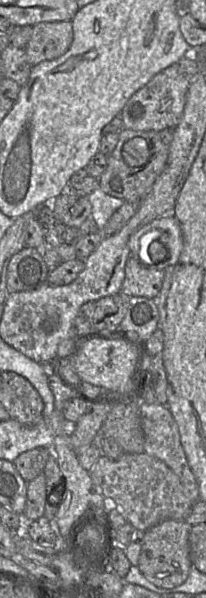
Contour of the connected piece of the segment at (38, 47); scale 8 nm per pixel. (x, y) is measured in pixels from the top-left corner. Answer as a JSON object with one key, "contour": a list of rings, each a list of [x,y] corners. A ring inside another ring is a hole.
{"contour":[[[72,21],[43,22],[33,26],[33,33],[25,47],[28,62],[36,66],[64,55],[73,42]]]}

